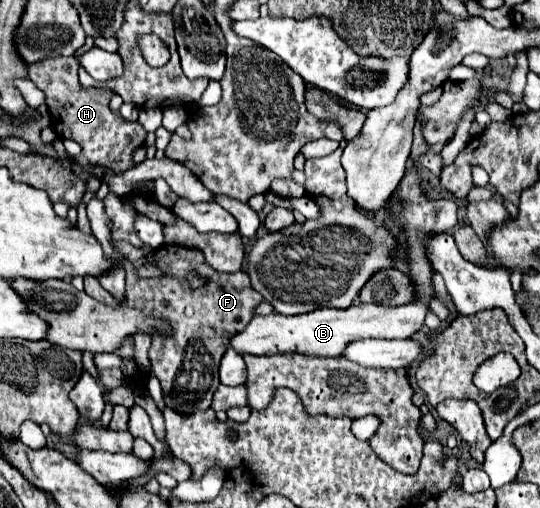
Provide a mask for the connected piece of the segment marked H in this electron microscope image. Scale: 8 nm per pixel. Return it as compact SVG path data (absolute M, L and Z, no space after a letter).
M74 56L36 62L28 66L28 78L46 94L46 106L56 134L78 142L82 146L82 156L90 164L100 164L114 172L124 172L134 166L132 152L144 144L146 130L138 122L128 122L120 112L110 110L112 92L100 92L100 88L84 88L80 84Z

